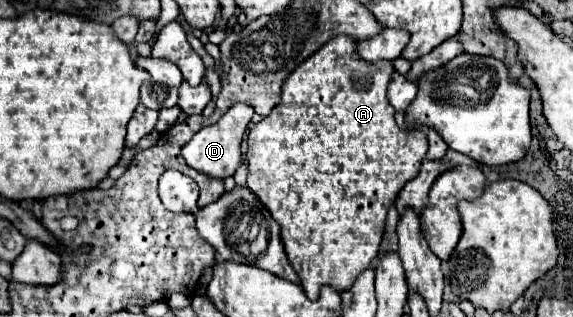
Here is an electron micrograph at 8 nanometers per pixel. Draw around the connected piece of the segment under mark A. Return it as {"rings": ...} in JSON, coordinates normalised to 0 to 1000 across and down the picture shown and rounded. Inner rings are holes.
{"rings":[[[593,107],[586,120],[579,120],[576,132],[569,132],[555,164],[548,164],[541,183],[534,183],[527,202],[520,202],[496,252],[492,265],[492,315],[489,328],[475,347],[471,366],[457,372],[450,391],[443,391],[433,416],[433,479],[429,479],[429,517],[433,517],[433,587],[436,599],[443,599],[450,612],[450,625],[457,631],[457,644],[471,662],[475,688],[489,707],[489,738],[492,738],[492,770],[496,789],[503,801],[506,833],[513,839],[527,909],[534,915],[538,940],[548,946],[555,940],[555,921],[565,896],[576,896],[583,909],[597,909],[607,915],[618,890],[618,877],[639,845],[646,839],[646,826],[660,808],[663,795],[663,763],[667,763],[667,726],[670,726],[670,700],[674,700],[674,669],[681,656],[681,644],[688,637],[688,625],[695,618],[695,606],[702,599],[702,587],[723,562],[723,549],[729,549],[729,524],[736,517],[743,473],[747,473],[747,435],[736,410],[702,410],[695,404],[691,379],[688,379],[688,347],[677,322],[674,284],[677,265],[684,259],[688,240],[688,202],[681,189],[667,189],[656,202],[646,202],[639,189],[632,189],[625,177],[621,158],[625,132],[604,107]]]}

